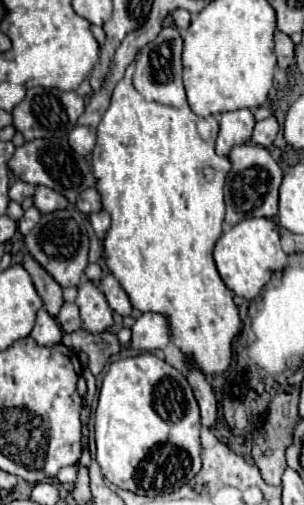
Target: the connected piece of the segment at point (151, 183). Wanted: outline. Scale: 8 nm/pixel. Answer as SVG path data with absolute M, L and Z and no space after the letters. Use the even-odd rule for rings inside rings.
M164 27L158 37L154 41L150 41L148 45L144 45L134 61L126 67L124 77L118 81L112 97L110 97L110 107L104 113L98 129L96 129L96 145L92 151L92 171L94 177L98 179L96 189L102 195L102 205L104 209L110 213L112 217L112 227L104 239L104 253L106 253L106 265L110 269L110 273L120 281L120 285L124 287L124 291L128 293L134 309L138 311L162 311L164 315L170 317L170 331L172 331L172 339L174 343L180 347L182 355L186 357L186 351L190 351L190 355L194 355L194 363L198 363L198 367L202 367L202 371L206 371L206 375L212 375L216 371L226 371L232 359L232 339L238 335L240 331L240 317L238 317L238 307L232 301L232 293L226 289L224 281L220 279L220 273L214 265L214 257L212 257L212 249L214 243L218 241L218 237L222 235L222 223L224 223L224 195L222 195L222 187L224 187L224 179L232 167L230 159L226 155L218 155L214 149L218 137L218 121L214 115L208 117L198 117L188 101L186 101L186 93L184 93L184 85L182 85L182 37L178 33L176 27ZM210 165L214 169L214 177L206 179L202 175L202 169Z

